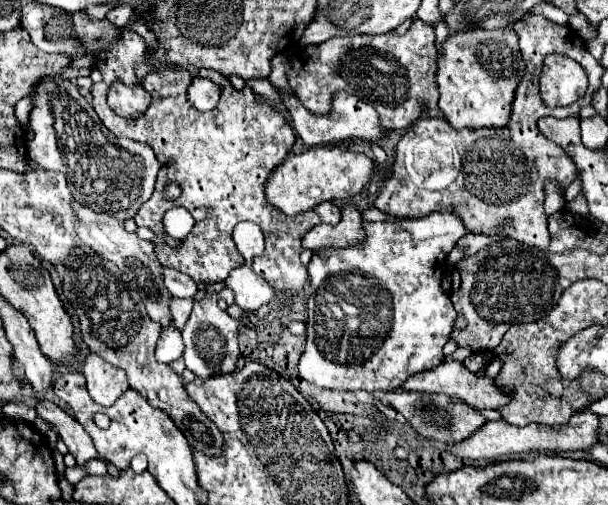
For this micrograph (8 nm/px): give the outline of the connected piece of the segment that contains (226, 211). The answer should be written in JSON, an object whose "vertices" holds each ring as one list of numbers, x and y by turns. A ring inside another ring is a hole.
{"vertices":[[123,32,123,40,119,40,119,44,115,44,115,48,107,52,107,56,95,60,95,68,103,74,103,80,91,86,91,106,101,122,115,136,125,136,149,144,155,150,157,160,163,164,151,200,147,200,135,214,137,226,145,226,155,232,155,256,163,266,191,276,197,284,213,284,224,281,233,268,243,265,243,256,237,254,231,236,233,224,241,220,257,222,265,236,265,252,261,256,255,256,251,266,279,294,283,294,283,300,287,304,291,304,293,296,303,288,309,276,307,268,299,260,299,254,303,250,303,236,317,224,339,224,341,210,331,202,321,202,299,216,287,216,277,208,271,208,265,198,265,182,273,174,273,170,287,158,297,138,287,118,275,106,255,96,249,86,245,86,243,90,235,90,225,76,213,70,199,70,199,76,219,84,221,100,215,110,199,112,187,102,187,88,193,80,191,74,183,70,157,70,145,80,137,80,135,64,145,60,145,48,147,44,139,34],[117,80,129,86,143,86,153,96,151,106,137,120,125,120,107,106,109,86],[167,158,173,158,175,164,165,166],[171,182,181,188,181,196,177,200,167,200,163,196,165,186],[171,206,183,206,195,218,191,234,175,248,165,244,163,238,163,212,167,212]]}

